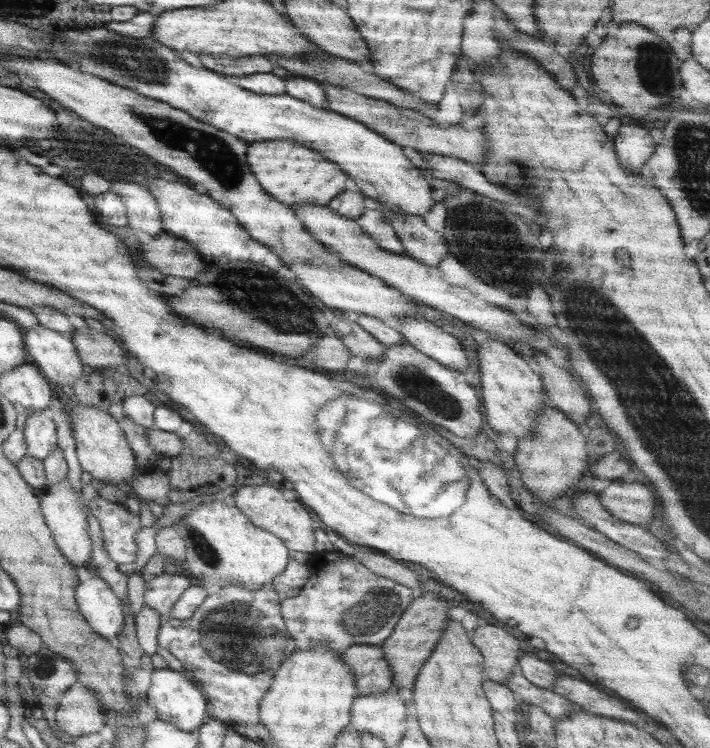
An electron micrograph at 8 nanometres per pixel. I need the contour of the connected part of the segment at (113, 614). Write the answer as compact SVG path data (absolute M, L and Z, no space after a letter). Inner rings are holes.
M93 571L82 576L75 590L78 610L87 623L106 640L115 642L124 624L124 609L108 583Z

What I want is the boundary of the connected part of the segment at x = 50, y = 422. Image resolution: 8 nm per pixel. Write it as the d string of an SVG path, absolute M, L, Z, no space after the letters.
M47 410L32 414L26 422L23 436L27 444L27 455L38 460L46 460L57 446L56 424L52 413Z

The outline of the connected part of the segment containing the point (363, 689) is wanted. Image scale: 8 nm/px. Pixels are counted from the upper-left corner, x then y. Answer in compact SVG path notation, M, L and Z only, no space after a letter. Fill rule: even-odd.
M352 645L339 656L354 673L358 695L384 692L392 686L392 671L381 648L376 645Z

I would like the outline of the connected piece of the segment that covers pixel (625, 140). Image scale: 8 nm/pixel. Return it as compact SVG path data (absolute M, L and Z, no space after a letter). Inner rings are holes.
M622 123L618 129L614 137L616 156L628 172L640 174L642 164L654 152L658 138L652 134L653 132L648 132L644 127L640 128L632 123Z

